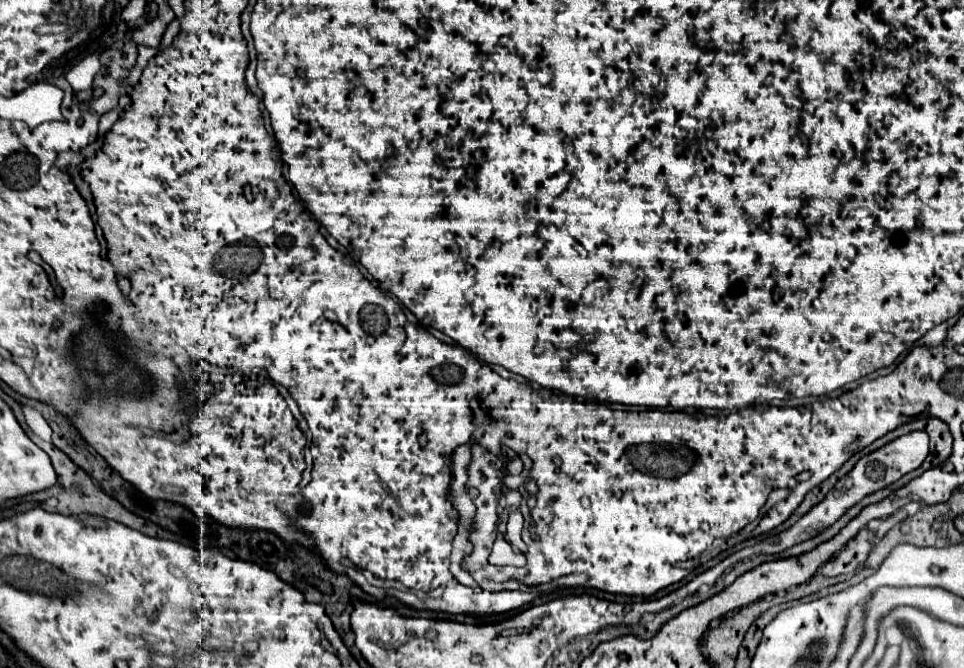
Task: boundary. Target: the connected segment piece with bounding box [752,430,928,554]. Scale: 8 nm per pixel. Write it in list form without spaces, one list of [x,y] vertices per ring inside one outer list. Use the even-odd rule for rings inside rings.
[[[914,430],[914,432],[908,432],[892,442],[888,442],[886,446],[862,456],[856,466],[846,474],[842,476],[836,486],[826,494],[826,498],[822,502],[818,502],[816,506],[810,508],[808,514],[804,514],[792,528],[780,532],[780,534],[774,534],[774,536],[768,536],[764,540],[760,540],[758,544],[754,544],[752,548],[756,548],[758,554],[778,554],[798,542],[804,542],[816,534],[820,534],[824,528],[828,528],[832,522],[836,522],[850,506],[854,506],[856,502],[860,502],[864,496],[884,488],[884,486],[890,486],[892,482],[900,480],[904,474],[916,470],[924,458],[928,456],[928,436],[926,432],[920,432],[920,430]]]

